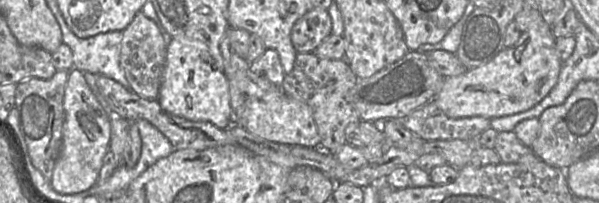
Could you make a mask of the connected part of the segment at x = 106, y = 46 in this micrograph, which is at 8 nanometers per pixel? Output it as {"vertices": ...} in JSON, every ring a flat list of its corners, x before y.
{"vertices":[[62,16,55,18,62,32,62,43,68,45,73,53,73,68,94,75,107,76,124,87,129,87,119,63,123,31,111,31,89,38,78,38,68,28]]}

